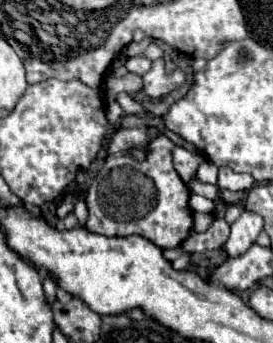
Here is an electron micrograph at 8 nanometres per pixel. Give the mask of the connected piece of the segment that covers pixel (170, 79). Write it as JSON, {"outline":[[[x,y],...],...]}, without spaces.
{"outline":[[[163,59],[153,61],[153,67],[149,73],[143,75],[143,93],[149,97],[163,97],[167,91],[173,91],[175,87],[185,83],[185,73],[181,69],[175,69],[173,73],[165,73]]]}

